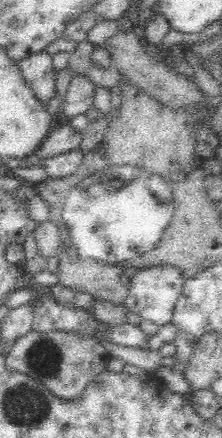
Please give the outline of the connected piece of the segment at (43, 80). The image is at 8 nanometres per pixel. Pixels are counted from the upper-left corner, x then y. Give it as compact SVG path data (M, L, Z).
M42 51L33 53L16 61L22 76L26 80L28 86L32 86L32 90L36 92L36 96L47 103L50 99L57 96L56 91L56 74L51 55Z

